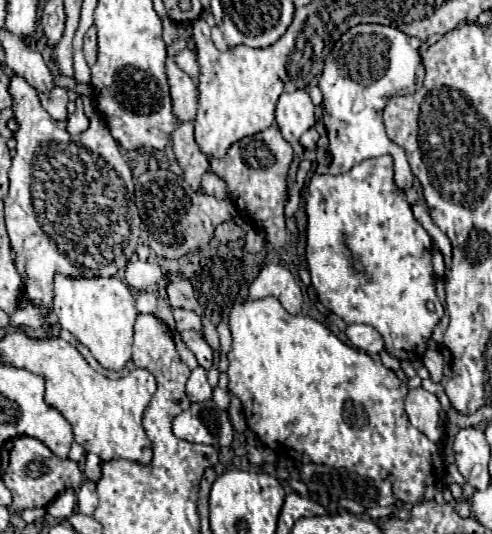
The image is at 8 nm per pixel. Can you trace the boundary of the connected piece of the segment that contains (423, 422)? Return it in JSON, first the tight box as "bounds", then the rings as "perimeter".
{"bounds":[406,387,444,443],"perimeter":[[[422,387],[410,389],[406,397],[406,413],[410,417],[410,423],[434,443],[442,443],[442,435],[444,435],[440,411],[442,407],[436,395],[428,393]]]}

